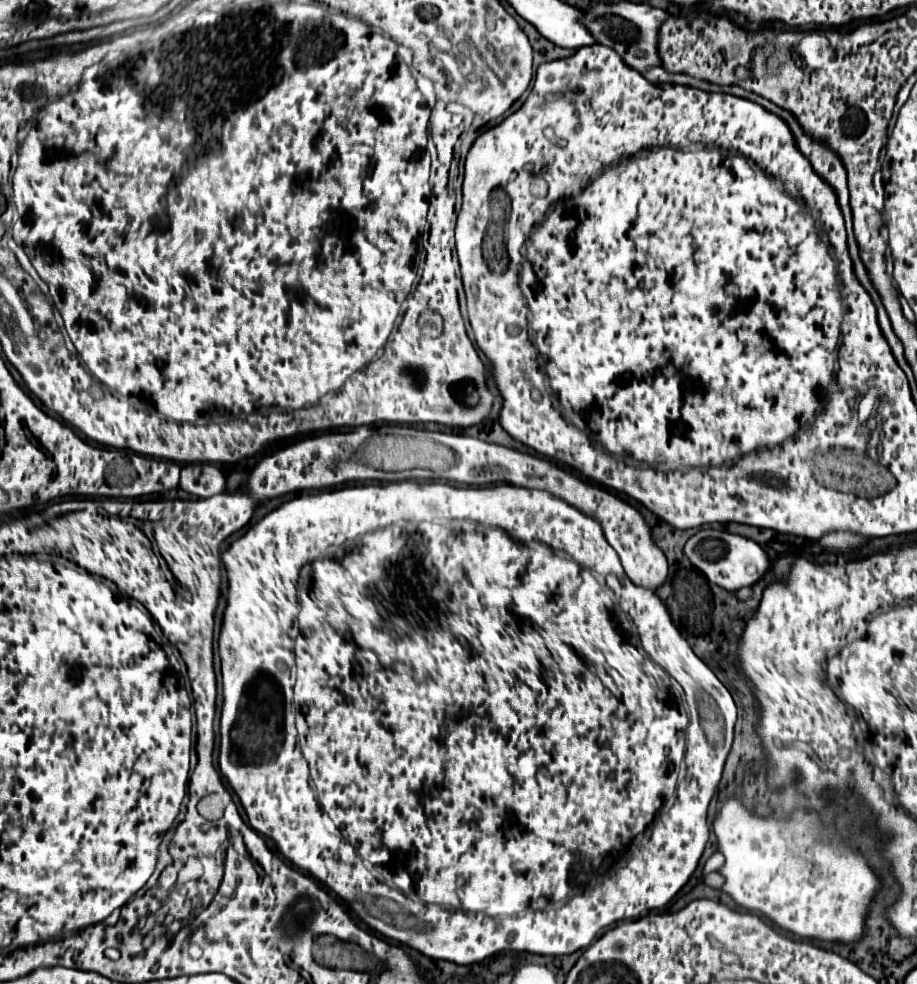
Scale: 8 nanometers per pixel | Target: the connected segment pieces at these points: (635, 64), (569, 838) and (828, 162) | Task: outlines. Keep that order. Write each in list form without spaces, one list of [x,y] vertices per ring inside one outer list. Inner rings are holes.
[[[618,1],[618,3],[594,3],[590,9],[584,9],[582,13],[584,13],[584,23],[588,25],[588,31],[592,33],[592,37],[596,37],[596,43],[614,49],[628,67],[640,71],[640,75],[646,77],[652,83],[686,85],[686,87],[696,87],[696,89],[708,91],[708,93],[730,93],[730,95],[736,95],[736,97],[742,97],[742,99],[750,99],[754,103],[760,101],[762,105],[768,105],[768,99],[758,97],[758,95],[754,95],[750,91],[744,91],[742,87],[736,87],[736,85],[720,87],[720,85],[714,85],[714,83],[708,83],[708,81],[692,79],[688,75],[668,75],[662,69],[660,57],[658,57],[658,49],[656,49],[658,29],[666,21],[666,17],[668,17],[668,13],[662,11],[662,9],[656,9],[656,7],[648,5],[648,3]]]
[[[407,480],[407,481],[396,481],[396,482],[387,482],[387,483],[378,483],[378,484],[370,484],[370,485],[360,485],[360,487],[344,487],[344,486],[343,486],[343,487],[342,487],[342,489],[334,489],[334,490],[325,490],[325,491],[324,491],[324,493],[318,493],[318,495],[302,495],[302,497],[296,497],[296,499],[292,499],[292,501],[288,501],[288,503],[284,503],[284,505],[280,505],[280,507],[278,507],[278,509],[274,509],[274,511],[272,511],[272,513],[268,513],[268,515],[266,515],[266,517],[262,517],[262,519],[260,519],[260,521],[258,521],[258,523],[256,523],[256,525],[254,525],[254,527],[250,527],[250,529],[248,529],[248,531],[246,531],[246,533],[244,533],[244,535],[242,535],[242,537],[240,537],[240,539],[236,539],[236,541],[234,541],[234,543],[232,543],[232,545],[230,545],[230,549],[228,549],[228,551],[224,551],[224,553],[222,553],[222,563],[224,563],[224,567],[226,567],[226,577],[228,577],[228,595],[226,595],[226,611],[224,611],[224,619],[222,619],[222,629],[220,629],[220,639],[218,639],[218,651],[220,651],[220,659],[222,659],[222,687],[224,687],[224,703],[222,703],[222,715],[220,715],[220,751],[218,751],[218,767],[220,767],[220,773],[222,773],[222,775],[224,775],[224,777],[226,777],[226,779],[228,779],[228,785],[230,785],[230,787],[232,787],[232,791],[234,791],[234,793],[236,793],[236,795],[238,795],[238,797],[240,797],[240,803],[242,803],[242,807],[244,807],[244,811],[246,811],[246,817],[248,817],[248,823],[250,823],[250,827],[252,827],[252,829],[254,829],[254,831],[258,831],[258,833],[262,833],[262,835],[266,835],[266,837],[270,837],[270,839],[272,839],[272,841],[274,841],[274,843],[276,843],[276,847],[278,847],[278,851],[280,851],[280,853],[282,853],[282,855],[284,855],[284,857],[286,857],[286,859],[288,859],[288,861],[290,861],[290,863],[292,863],[292,865],[294,865],[294,867],[296,867],[296,869],[300,869],[300,871],[304,871],[304,873],[308,873],[308,875],[310,875],[310,877],[314,877],[314,879],[318,879],[318,881],[320,881],[320,883],[324,883],[324,885],[326,885],[326,887],[328,887],[328,889],[330,889],[330,891],[334,891],[334,893],[336,893],[336,895],[338,895],[338,897],[340,897],[340,899],[344,899],[344,901],[345,901],[345,902],[346,902],[346,903],[347,903],[347,905],[348,905],[348,907],[349,907],[349,909],[350,909],[350,910],[351,910],[351,911],[352,911],[352,912],[354,912],[354,914],[355,914],[355,915],[356,915],[356,916],[357,916],[357,917],[358,917],[358,918],[359,918],[359,919],[360,919],[360,920],[361,920],[361,921],[363,921],[363,922],[364,922],[364,923],[366,923],[366,925],[367,925],[367,927],[368,927],[368,928],[369,928],[369,929],[372,929],[372,931],[376,931],[376,933],[380,933],[380,935],[384,935],[384,937],[388,937],[388,939],[392,939],[392,941],[398,941],[398,943],[402,943],[402,945],[408,945],[408,947],[410,947],[410,949],[414,949],[414,951],[420,951],[420,953],[422,953],[422,955],[426,955],[426,957],[430,957],[430,959],[444,959],[444,961],[452,961],[452,963],[458,963],[458,965],[472,965],[472,963],[480,963],[480,961],[484,961],[484,959],[488,959],[488,957],[492,957],[492,955],[496,955],[496,953],[500,953],[500,951],[530,951],[530,953],[538,953],[538,955],[570,955],[570,953],[574,953],[574,951],[578,951],[578,949],[584,949],[584,947],[588,947],[588,945],[590,945],[590,943],[592,943],[592,939],[594,939],[594,937],[596,937],[596,935],[598,935],[598,931],[600,931],[600,929],[604,929],[604,927],[608,927],[608,925],[612,925],[612,923],[616,923],[616,921],[622,921],[622,919],[636,919],[636,917],[640,917],[640,915],[644,915],[644,913],[648,913],[648,911],[650,911],[650,909],[658,909],[658,907],[664,907],[664,905],[666,905],[666,903],[668,903],[668,901],[670,901],[670,899],[672,899],[672,897],[674,897],[674,895],[676,895],[676,893],[678,893],[678,891],[680,891],[680,889],[682,889],[682,887],[684,887],[684,885],[686,885],[686,881],[688,881],[688,879],[690,879],[690,877],[692,877],[692,873],[694,873],[694,869],[696,869],[696,865],[698,865],[698,859],[700,859],[700,855],[702,855],[702,851],[704,851],[704,845],[706,845],[706,841],[708,841],[708,823],[706,823],[706,811],[708,811],[708,803],[710,803],[710,799],[712,799],[712,795],[714,795],[714,791],[716,791],[716,787],[718,787],[718,783],[720,783],[720,777],[722,777],[722,767],[724,767],[724,761],[726,761],[726,755],[728,755],[728,751],[730,751],[730,745],[732,745],[732,733],[734,733],[734,723],[736,723],[736,705],[734,705],[734,699],[732,699],[732,695],[730,695],[730,693],[728,693],[728,689],[726,689],[726,687],[724,687],[724,685],[722,685],[722,683],[720,683],[720,681],[718,681],[718,677],[716,677],[716,675],[714,675],[714,673],[712,673],[712,671],[710,671],[710,669],[708,669],[708,667],[706,667],[706,665],[704,665],[704,663],[702,663],[702,661],[700,661],[700,659],[698,659],[698,657],[696,657],[696,653],[694,653],[694,651],[692,651],[692,647],[690,647],[690,643],[688,643],[688,641],[686,641],[686,637],[684,637],[684,635],[682,635],[682,633],[680,633],[680,631],[678,631],[678,627],[676,627],[676,625],[674,625],[674,623],[672,623],[672,617],[670,617],[670,613],[668,613],[668,607],[666,607],[666,605],[664,605],[664,601],[662,601],[662,599],[660,599],[660,597],[658,597],[658,595],[656,595],[656,591],[652,591],[652,589],[648,589],[648,587],[638,587],[638,585],[634,585],[634,583],[632,583],[632,581],[630,581],[630,579],[628,579],[628,575],[626,575],[626,573],[624,573],[624,569],[622,569],[622,565],[620,565],[620,557],[618,557],[618,555],[616,555],[616,551],[614,551],[614,549],[612,549],[612,547],[610,547],[610,545],[608,545],[608,541],[606,541],[606,537],[604,537],[604,533],[602,533],[602,529],[600,529],[600,523],[598,523],[598,521],[594,521],[594,519],[590,519],[590,517],[586,517],[586,515],[584,515],[584,513],[580,513],[580,511],[578,511],[578,509],[574,509],[574,507],[572,507],[572,505],[568,505],[568,503],[566,503],[566,501],[562,501],[562,499],[560,499],[560,497],[556,497],[556,495],[552,495],[552,493],[546,493],[546,491],[540,491],[540,489],[526,489],[526,488],[523,488],[523,487],[518,487],[518,486],[514,486],[514,485],[497,485],[497,486],[493,486],[493,487],[487,487],[487,488],[471,488],[471,487],[468,487],[468,488],[454,488],[454,487],[452,487],[452,486],[449,486],[449,485],[447,485],[447,484],[446,484],[446,483],[440,483],[440,482],[432,482],[432,483],[426,483],[426,484],[418,484],[418,483],[415,483],[415,482],[412,482],[412,481],[411,481],[411,480]],[[558,551],[562,551],[562,553],[566,553],[566,555],[568,555],[568,557],[572,557],[572,559],[562,559],[562,557],[560,557],[560,555],[556,555],[556,553],[558,553]],[[524,625],[530,625],[530,631],[524,631],[524,629],[522,629],[522,627],[524,627]],[[674,679],[676,679],[676,682],[677,682],[677,683],[678,683],[678,684],[679,684],[679,685],[680,685],[680,687],[681,687],[681,688],[682,688],[682,689],[683,689],[683,692],[681,692],[681,696],[678,696],[678,695],[679,695],[679,694],[678,694],[678,689],[676,689],[676,685],[674,685]],[[294,692],[298,692],[298,707],[294,707],[294,715],[290,715],[290,717],[288,717],[288,711],[290,711],[290,713],[292,713],[292,705],[294,705],[294,701],[296,701],[296,693],[294,693]],[[646,829],[650,829],[650,833],[648,833],[648,837],[646,837],[646,839],[644,839],[644,841],[642,841],[642,835],[644,835],[644,831],[646,831]]]
[[[794,117],[790,121],[786,121],[786,125],[792,129],[796,147],[800,147],[800,153],[804,153],[808,157],[812,169],[816,169],[816,173],[820,173],[820,177],[824,177],[824,181],[828,181],[828,185],[832,185],[832,189],[836,189],[838,197],[848,195],[846,171],[844,171],[844,165],[838,159],[838,155],[832,153],[824,143],[812,141]]]

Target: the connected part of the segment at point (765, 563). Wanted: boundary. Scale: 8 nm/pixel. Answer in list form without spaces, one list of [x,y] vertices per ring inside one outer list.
[[[714,529],[698,531],[688,539],[684,553],[692,561],[692,565],[698,567],[708,577],[708,581],[720,585],[726,591],[736,591],[754,585],[772,567],[766,551],[758,543],[740,535],[732,535],[728,531],[714,531]]]

